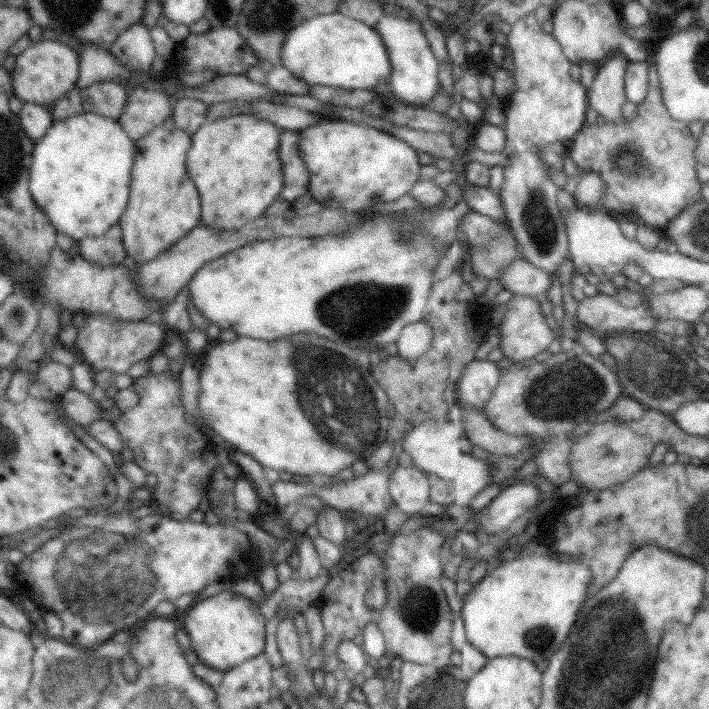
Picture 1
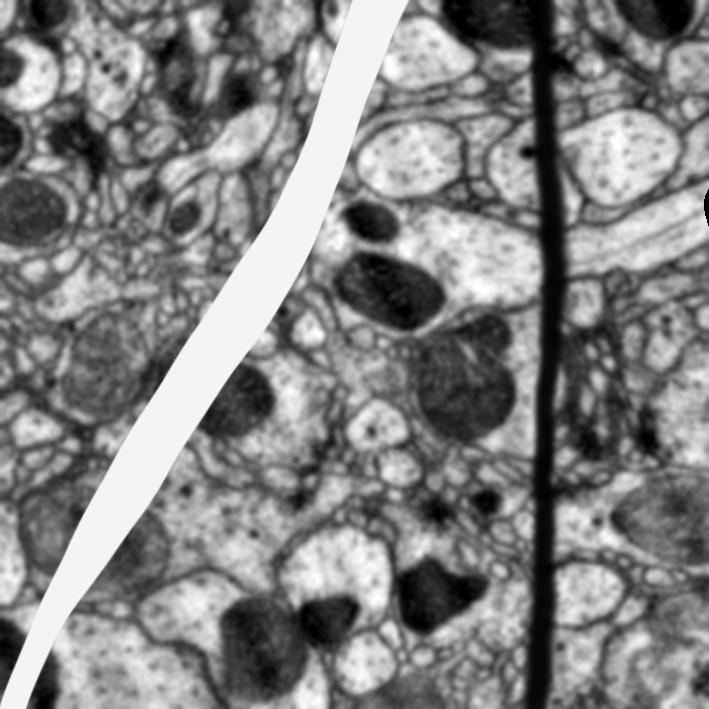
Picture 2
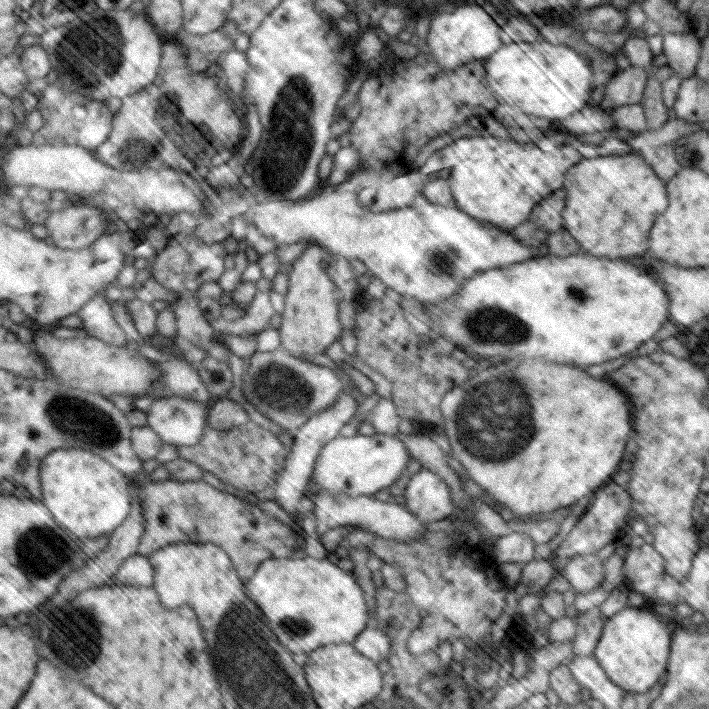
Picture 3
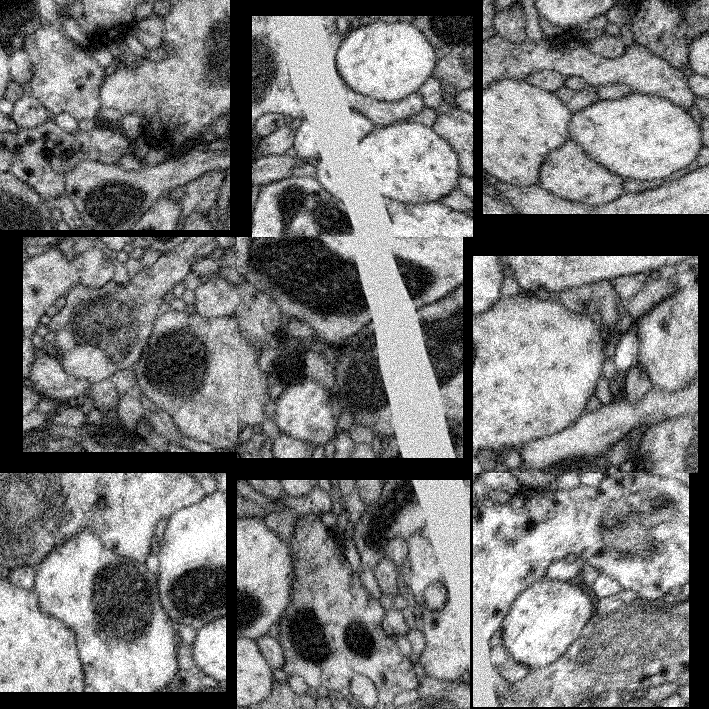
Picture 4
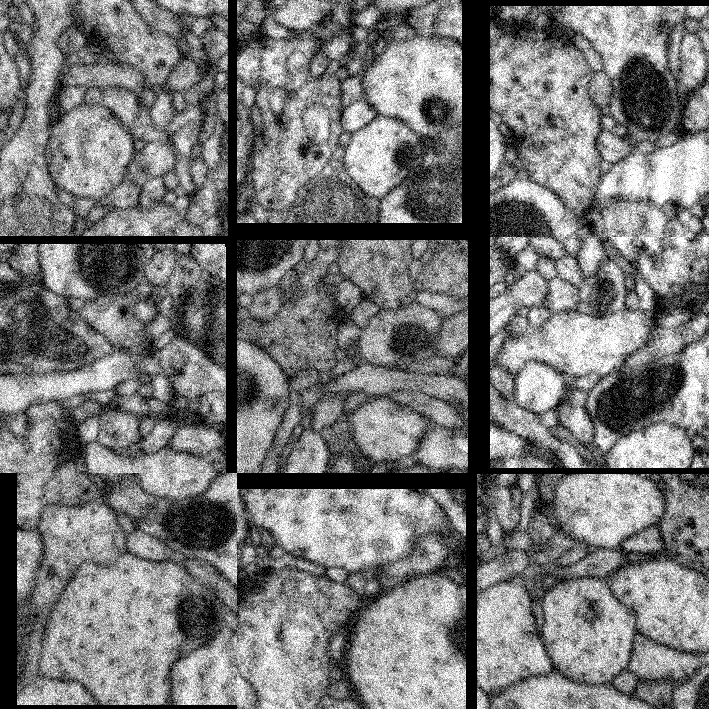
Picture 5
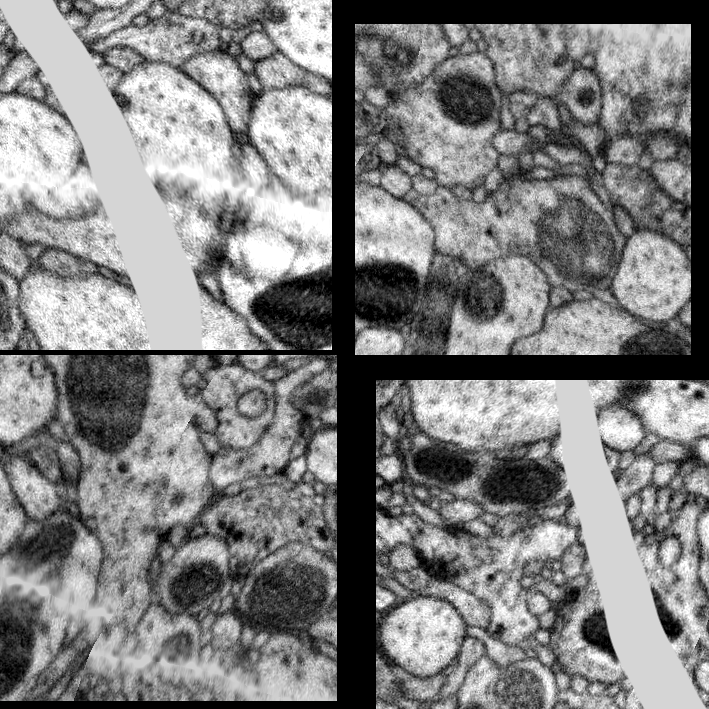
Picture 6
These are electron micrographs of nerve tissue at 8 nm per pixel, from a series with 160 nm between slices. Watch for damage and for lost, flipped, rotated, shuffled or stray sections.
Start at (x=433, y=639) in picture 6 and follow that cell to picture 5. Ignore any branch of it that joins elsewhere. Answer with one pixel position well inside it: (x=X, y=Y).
(x=88, y=149)

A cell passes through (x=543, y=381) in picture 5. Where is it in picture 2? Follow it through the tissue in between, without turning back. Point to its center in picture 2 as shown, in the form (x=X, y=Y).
(x=32, y=427)

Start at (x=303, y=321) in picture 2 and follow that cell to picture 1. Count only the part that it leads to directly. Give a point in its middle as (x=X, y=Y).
(x=480, y=377)

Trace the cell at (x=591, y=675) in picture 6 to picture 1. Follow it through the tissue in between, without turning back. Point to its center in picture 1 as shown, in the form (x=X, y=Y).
(x=415, y=627)

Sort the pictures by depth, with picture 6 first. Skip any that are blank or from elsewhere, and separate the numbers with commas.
6, 4, 2, 1, 3, 5

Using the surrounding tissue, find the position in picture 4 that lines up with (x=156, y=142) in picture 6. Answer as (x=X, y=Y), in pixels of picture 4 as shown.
(x=540, y=147)

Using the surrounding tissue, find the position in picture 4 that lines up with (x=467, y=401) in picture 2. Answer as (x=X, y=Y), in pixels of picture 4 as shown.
(x=370, y=386)

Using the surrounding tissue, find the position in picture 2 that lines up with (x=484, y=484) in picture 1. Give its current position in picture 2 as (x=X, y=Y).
(x=324, y=451)

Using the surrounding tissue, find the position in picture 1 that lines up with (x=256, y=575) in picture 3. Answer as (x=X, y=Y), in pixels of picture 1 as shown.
(x=602, y=577)

